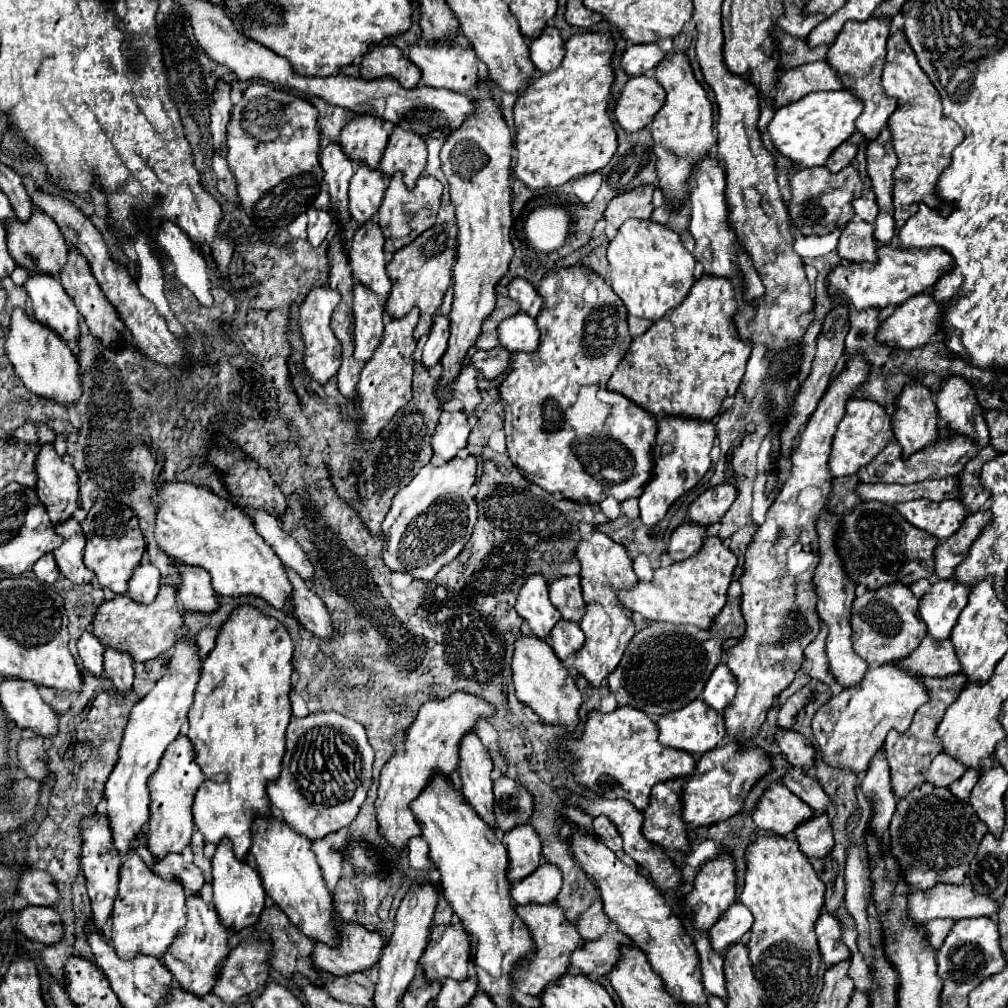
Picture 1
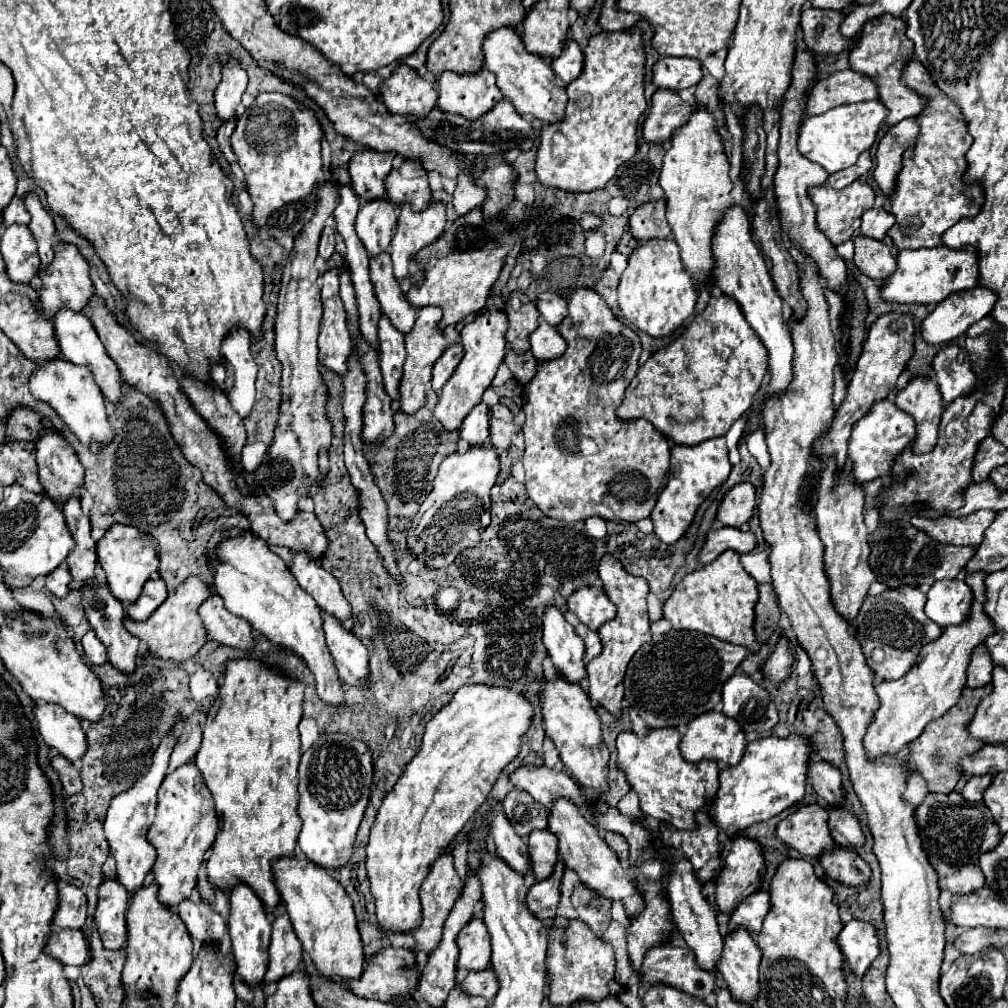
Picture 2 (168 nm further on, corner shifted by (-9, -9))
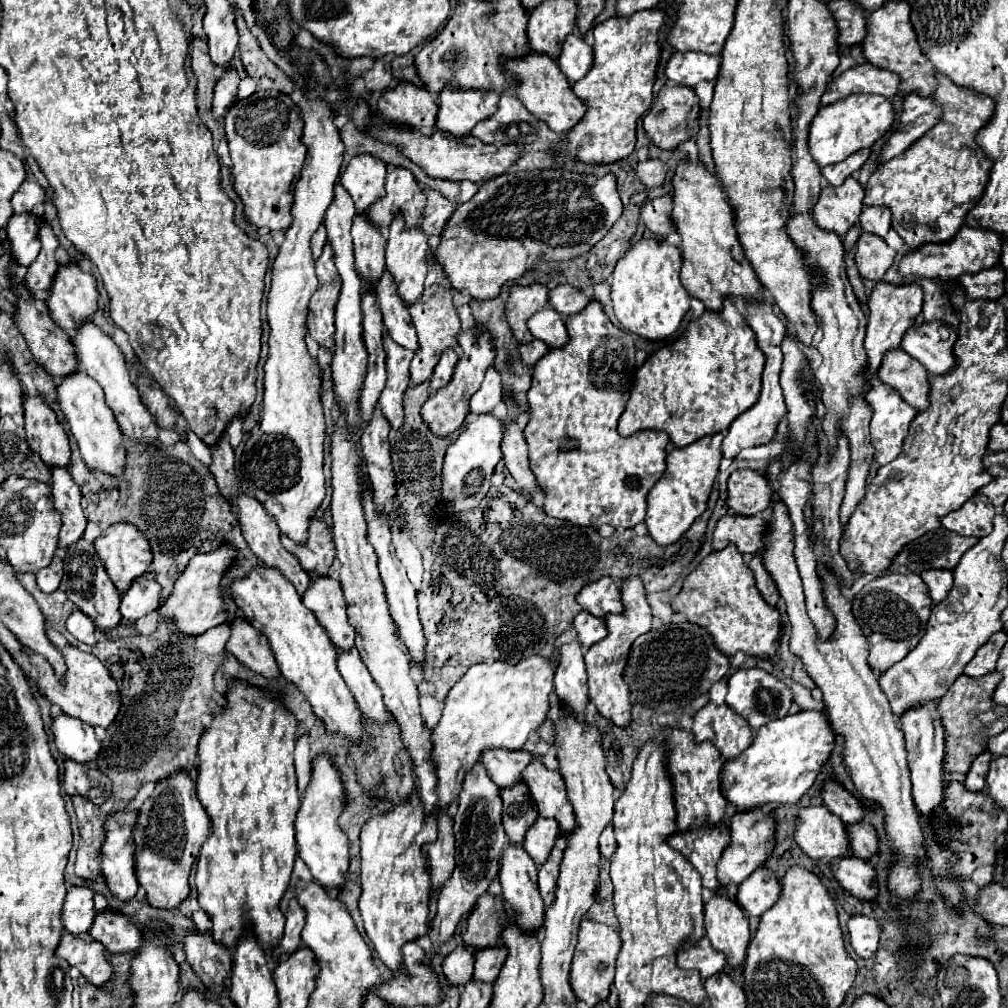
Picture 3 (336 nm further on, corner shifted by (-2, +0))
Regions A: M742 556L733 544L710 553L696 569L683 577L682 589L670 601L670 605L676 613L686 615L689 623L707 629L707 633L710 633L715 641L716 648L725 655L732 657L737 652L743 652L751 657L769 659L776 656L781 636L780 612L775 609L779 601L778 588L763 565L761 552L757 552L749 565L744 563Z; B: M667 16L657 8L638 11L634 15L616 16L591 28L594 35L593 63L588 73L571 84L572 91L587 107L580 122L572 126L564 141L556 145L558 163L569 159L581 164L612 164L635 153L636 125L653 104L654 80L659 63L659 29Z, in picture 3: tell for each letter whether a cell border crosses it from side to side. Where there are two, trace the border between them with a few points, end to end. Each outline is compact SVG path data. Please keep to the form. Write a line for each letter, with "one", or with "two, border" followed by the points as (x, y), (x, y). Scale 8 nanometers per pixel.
A: two, border (748, 565), (757, 591), (769, 604), (774, 606)
B: one

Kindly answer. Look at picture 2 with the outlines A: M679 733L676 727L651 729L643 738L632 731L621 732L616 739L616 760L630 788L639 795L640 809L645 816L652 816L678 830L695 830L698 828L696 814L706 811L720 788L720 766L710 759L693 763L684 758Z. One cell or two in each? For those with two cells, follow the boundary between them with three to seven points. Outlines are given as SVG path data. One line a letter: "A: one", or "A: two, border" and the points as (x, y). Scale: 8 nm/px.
A: one

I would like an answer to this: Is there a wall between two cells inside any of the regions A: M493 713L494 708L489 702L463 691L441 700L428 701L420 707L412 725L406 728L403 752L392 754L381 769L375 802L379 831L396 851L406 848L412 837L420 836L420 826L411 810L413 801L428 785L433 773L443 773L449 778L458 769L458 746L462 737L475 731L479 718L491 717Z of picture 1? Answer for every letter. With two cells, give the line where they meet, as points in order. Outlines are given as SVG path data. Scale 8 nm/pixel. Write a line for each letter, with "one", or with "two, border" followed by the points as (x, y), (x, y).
A: one

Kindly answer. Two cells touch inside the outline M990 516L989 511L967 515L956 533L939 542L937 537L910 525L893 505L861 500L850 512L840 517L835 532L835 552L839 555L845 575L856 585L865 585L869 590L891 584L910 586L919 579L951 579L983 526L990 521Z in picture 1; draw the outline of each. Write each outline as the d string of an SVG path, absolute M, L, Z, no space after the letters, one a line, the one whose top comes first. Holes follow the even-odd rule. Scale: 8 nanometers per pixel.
M864 501L840 517L835 532L835 552L843 572L856 585L875 590L891 584L910 586L919 579L935 581L934 556L939 540L926 531L914 528L893 505L879 501Z
M977 511L966 516L958 531L935 546L934 573L937 580L951 579L957 565L967 557L968 550L974 544L983 526L990 521L989 511Z

